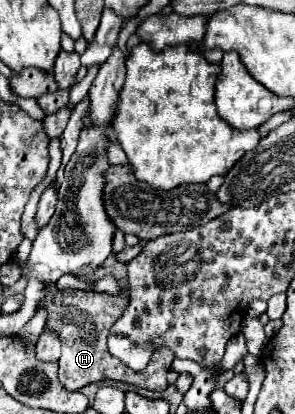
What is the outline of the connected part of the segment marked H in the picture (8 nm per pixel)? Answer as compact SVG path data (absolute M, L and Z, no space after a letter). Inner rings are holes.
M47 283L47 295L37 305L37 309L47 311L47 323L45 329L51 329L53 333L59 333L61 339L61 359L59 359L59 381L69 391L79 391L87 383L93 381L123 381L137 387L145 387L151 391L165 391L169 387L167 383L167 371L173 363L173 353L169 349L157 349L151 357L151 363L143 371L133 371L107 351L107 335L111 325L121 317L123 309L127 307L127 297L117 297L111 293L99 293L99 291L59 291L57 285Z

